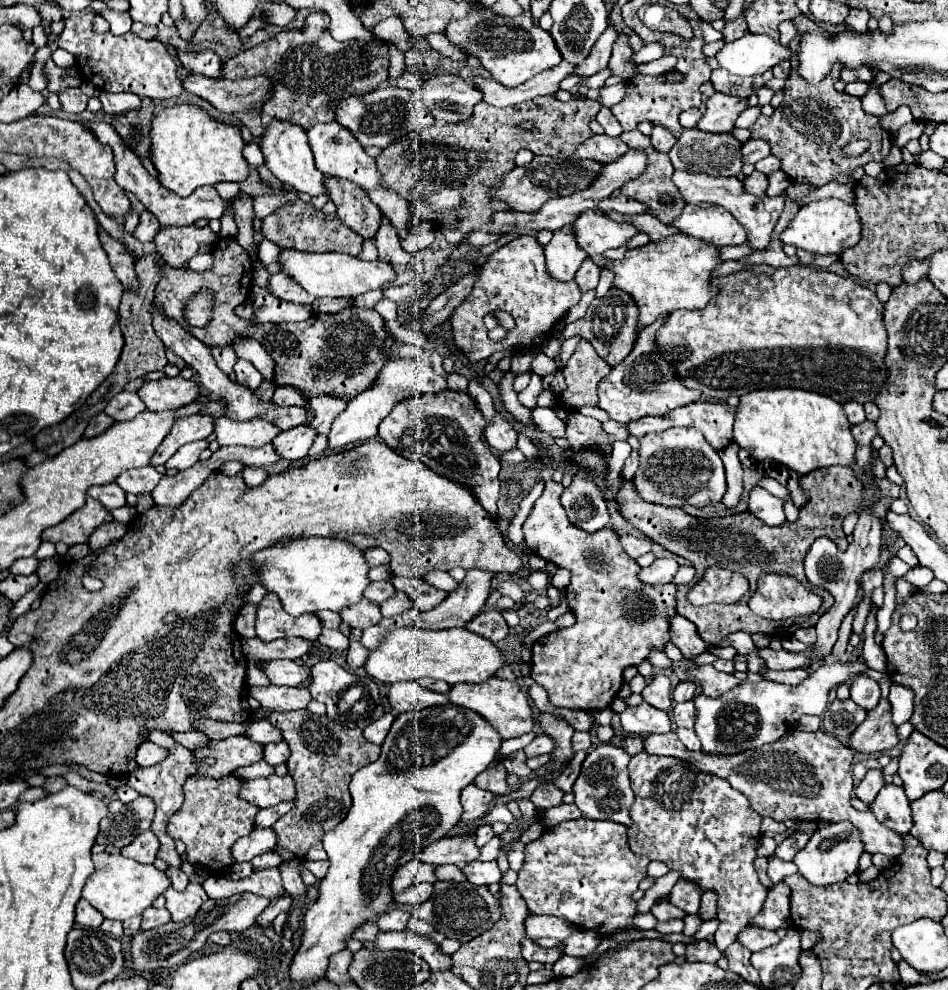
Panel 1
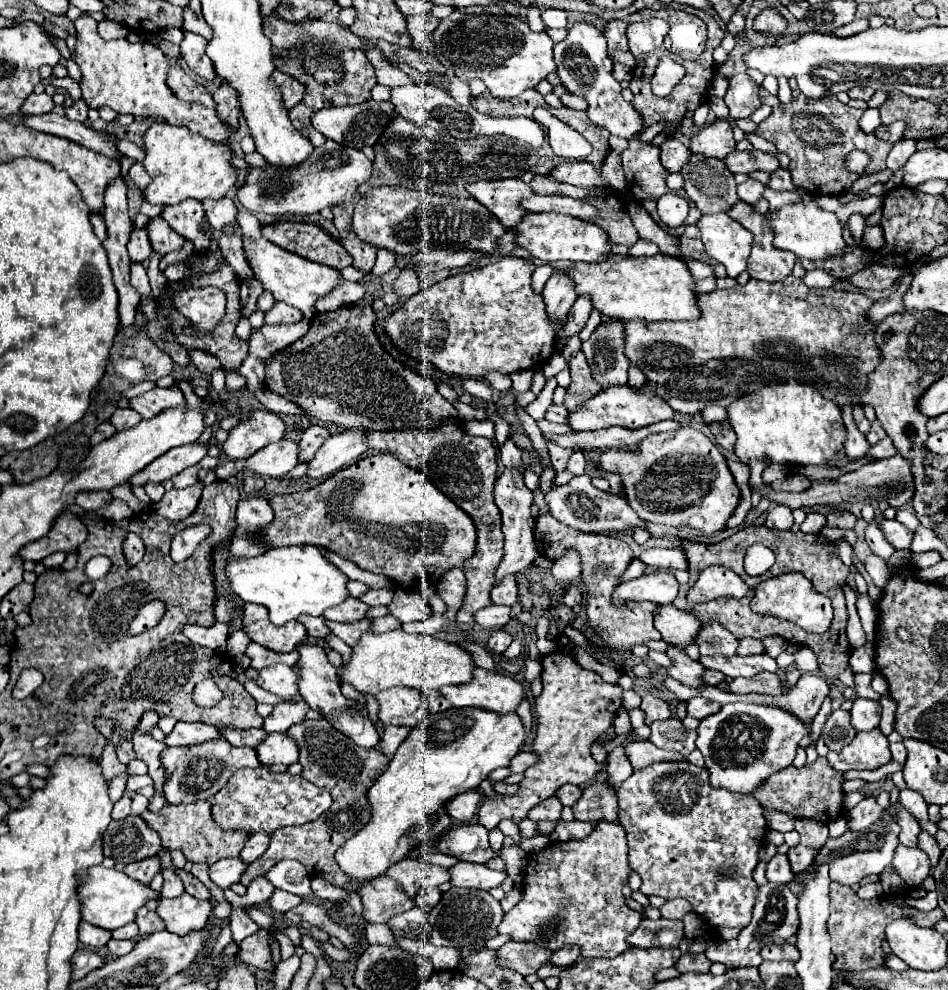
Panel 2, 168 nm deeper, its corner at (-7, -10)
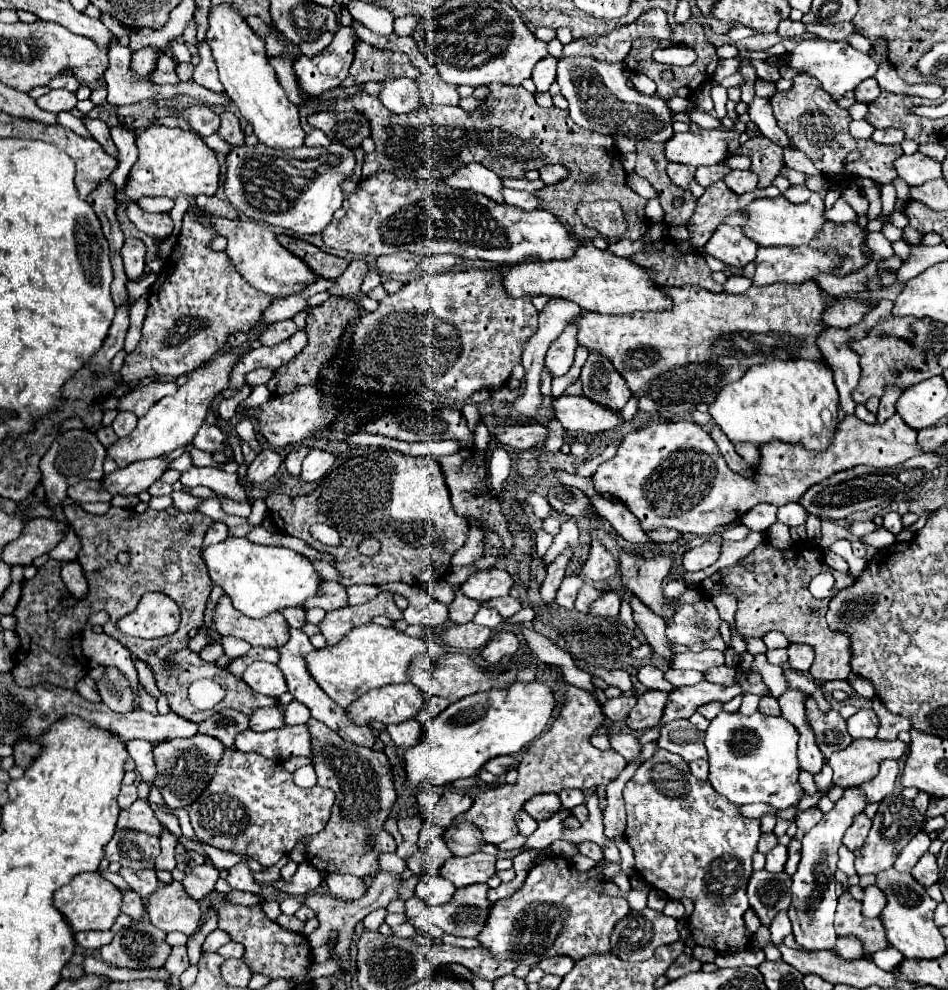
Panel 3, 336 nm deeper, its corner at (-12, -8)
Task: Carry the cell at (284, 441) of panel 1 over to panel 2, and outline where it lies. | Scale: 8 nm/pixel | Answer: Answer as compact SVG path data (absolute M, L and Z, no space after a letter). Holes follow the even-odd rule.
M278 440L274 444L264 446L260 452L252 454L246 460L240 460L240 462L228 460L228 462L220 464L216 468L218 478L226 480L240 470L252 470L254 474L260 474L260 476L280 478L298 464L296 448L298 448L298 444L292 442L292 440Z

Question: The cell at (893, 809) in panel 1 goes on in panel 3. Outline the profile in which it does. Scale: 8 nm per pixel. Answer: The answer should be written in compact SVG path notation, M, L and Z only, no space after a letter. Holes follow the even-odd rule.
M917 832L911 840L909 840L909 844L901 850L901 854L899 854L899 858L895 860L895 870L897 872L911 872L911 868L915 866L915 862L929 850L929 846L931 846L931 838L929 838L929 834L927 832Z

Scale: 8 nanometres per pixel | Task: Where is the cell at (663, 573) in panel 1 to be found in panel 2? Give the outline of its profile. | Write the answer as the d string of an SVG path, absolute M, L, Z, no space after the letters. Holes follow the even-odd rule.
M656 570L616 586L612 592L612 604L620 606L620 604L640 602L640 600L668 604L674 602L676 596L678 596L678 582L674 580L674 576L670 572Z

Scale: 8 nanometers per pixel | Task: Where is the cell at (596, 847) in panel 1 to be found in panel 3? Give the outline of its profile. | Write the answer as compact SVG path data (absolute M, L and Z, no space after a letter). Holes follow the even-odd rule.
M547 856L533 866L521 890L511 898L493 904L487 926L477 940L497 956L497 960L515 960L519 964L539 964L543 958L563 954L573 960L585 958L595 952L609 952L609 936L613 926L631 908L625 898L609 896L603 892L603 868L609 860L597 862L591 870L579 872L561 856Z

